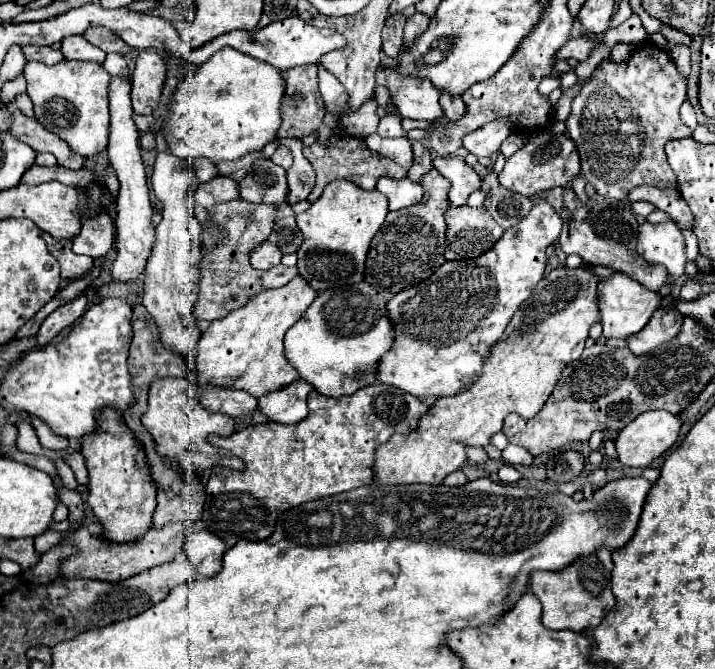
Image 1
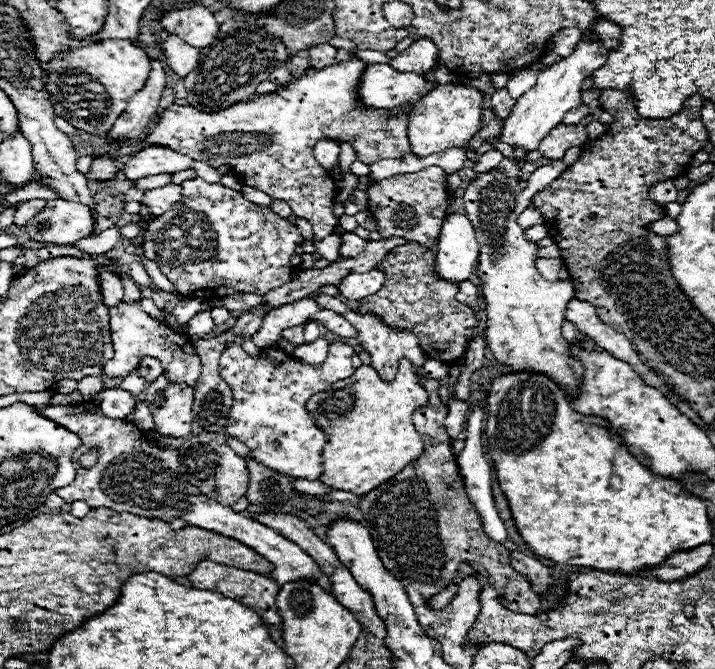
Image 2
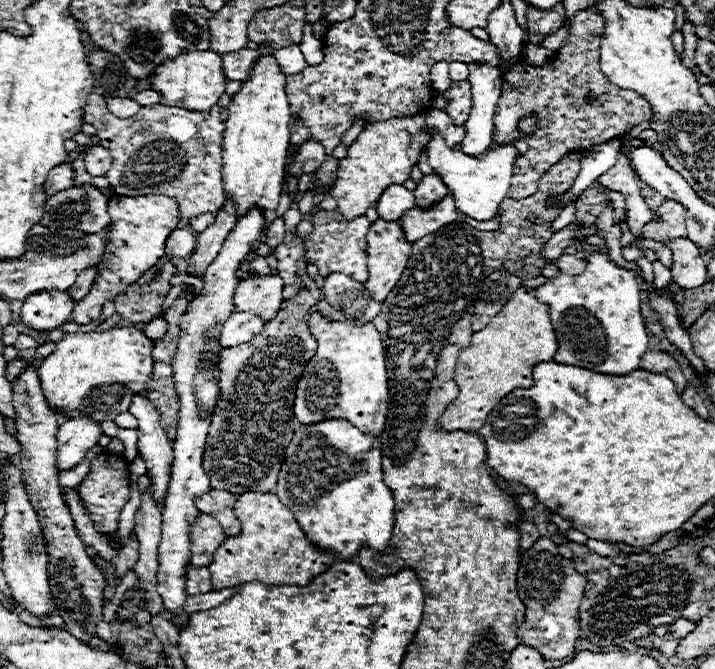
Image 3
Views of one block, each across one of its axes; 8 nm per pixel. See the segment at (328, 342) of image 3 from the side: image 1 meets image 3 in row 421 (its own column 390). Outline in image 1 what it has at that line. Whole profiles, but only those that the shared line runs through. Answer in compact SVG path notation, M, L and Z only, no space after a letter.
M538 200L522 224L508 228L502 240L478 260L446 260L426 284L402 290L388 300L394 324L394 348L378 362L378 380L418 398L454 396L474 384L492 344L502 336L518 306L544 276L546 248L562 230L562 218L546 200Z

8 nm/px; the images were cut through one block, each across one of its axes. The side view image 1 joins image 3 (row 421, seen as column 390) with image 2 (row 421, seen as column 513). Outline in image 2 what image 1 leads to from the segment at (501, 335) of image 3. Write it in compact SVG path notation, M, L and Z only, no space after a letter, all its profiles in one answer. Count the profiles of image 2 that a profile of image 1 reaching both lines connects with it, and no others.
M400 358L392 382L384 382L372 366L360 366L350 378L312 396L306 408L330 436L322 454L324 470L320 482L362 496L420 458L422 440L414 430L412 414L428 406L428 398L420 384L420 374L406 358Z

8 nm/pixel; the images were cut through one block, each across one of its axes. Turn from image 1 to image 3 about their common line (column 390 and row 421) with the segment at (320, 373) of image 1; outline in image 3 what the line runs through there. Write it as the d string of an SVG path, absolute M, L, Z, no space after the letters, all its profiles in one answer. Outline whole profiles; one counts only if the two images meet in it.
M324 420L312 426L298 426L292 444L286 448L286 458L274 488L278 500L288 506L304 530L306 538L324 552L334 552L332 562L358 560L358 552L368 546L384 552L394 526L394 498L382 480L382 450L380 436L364 436L346 420Z

